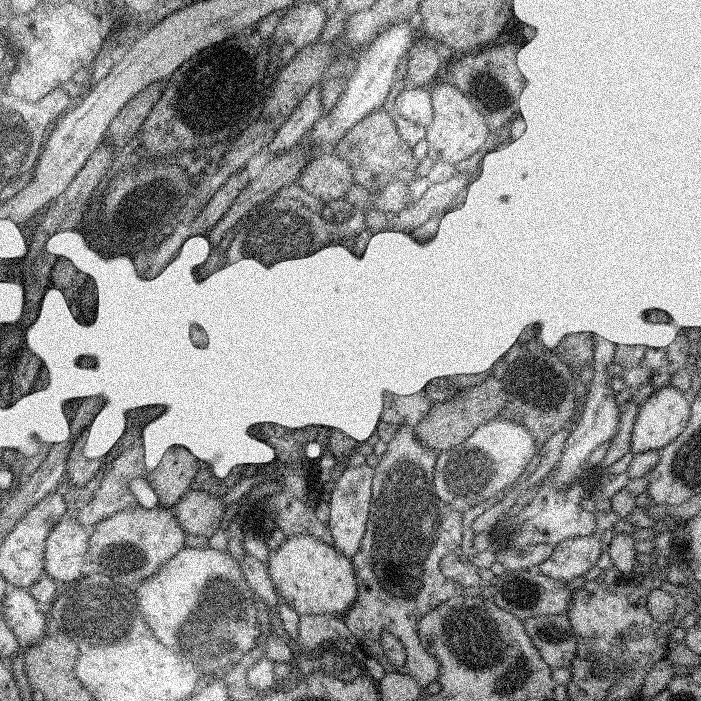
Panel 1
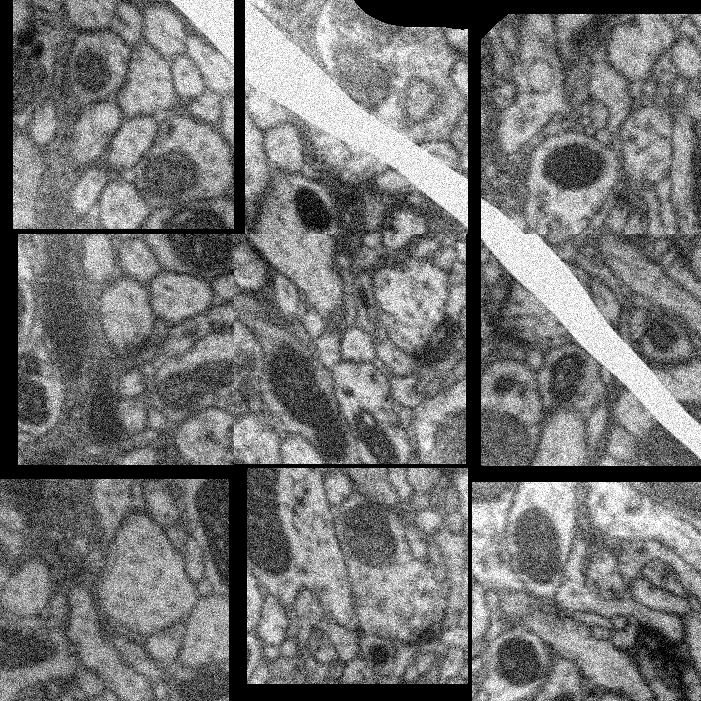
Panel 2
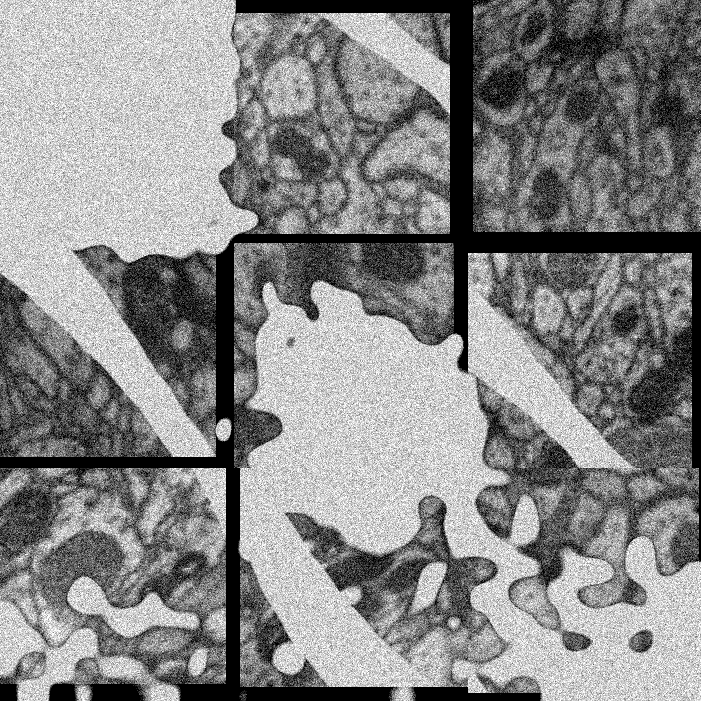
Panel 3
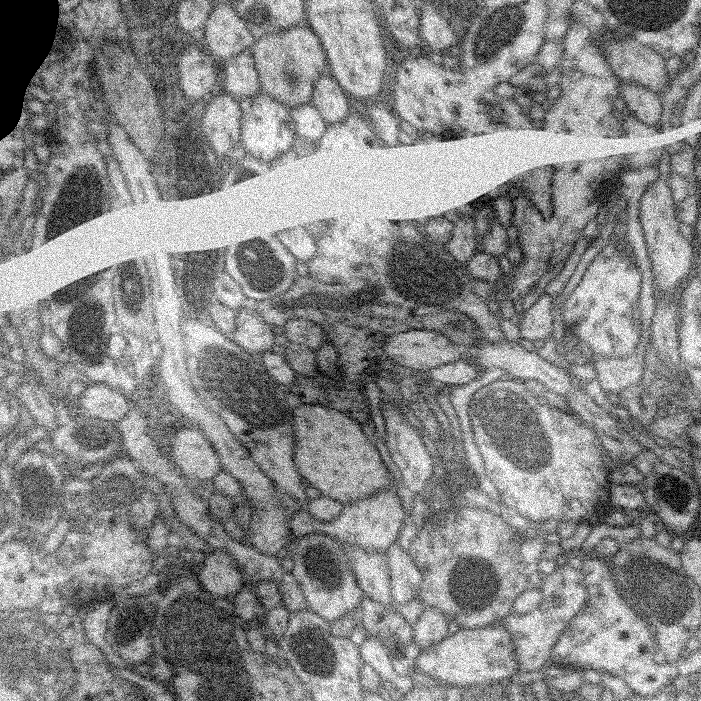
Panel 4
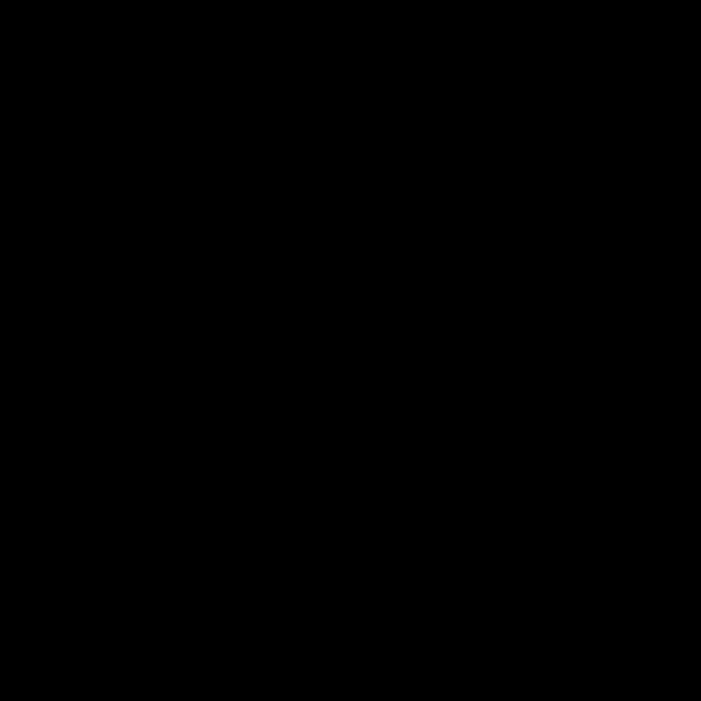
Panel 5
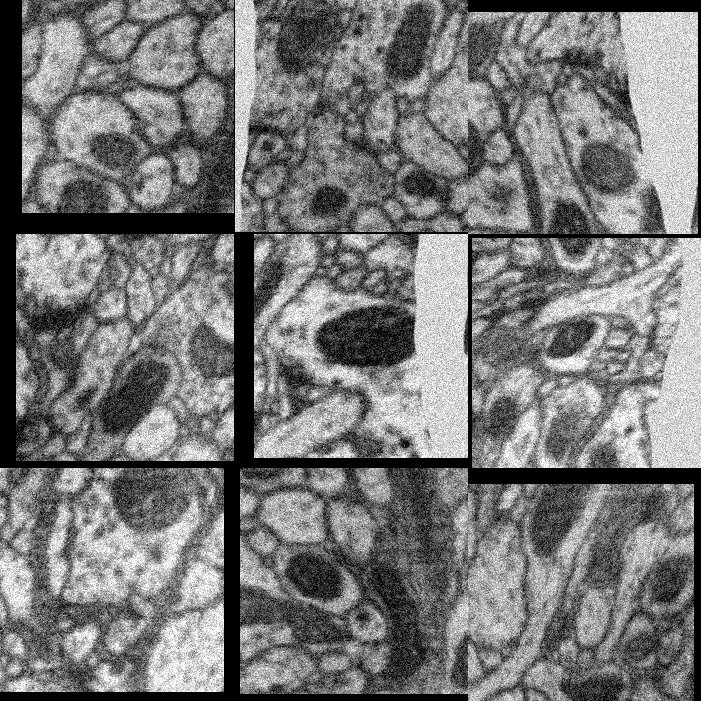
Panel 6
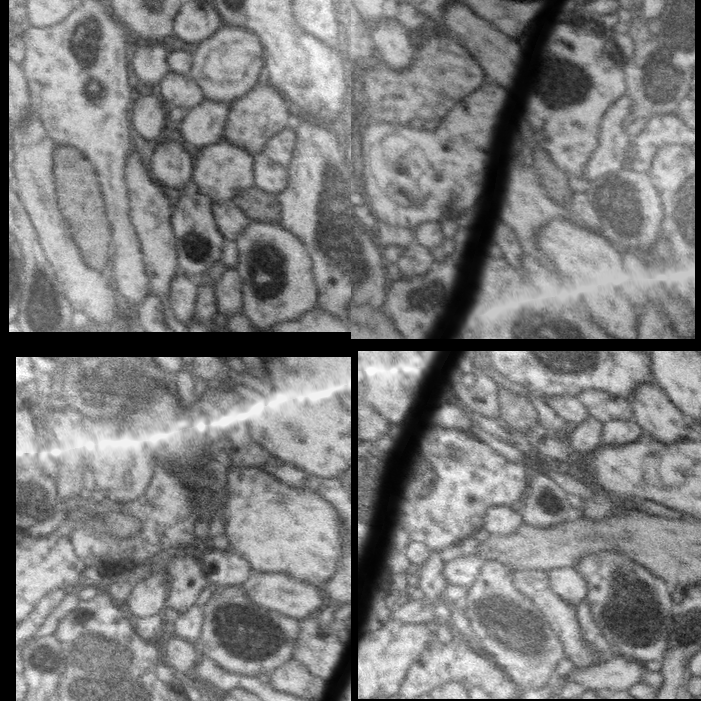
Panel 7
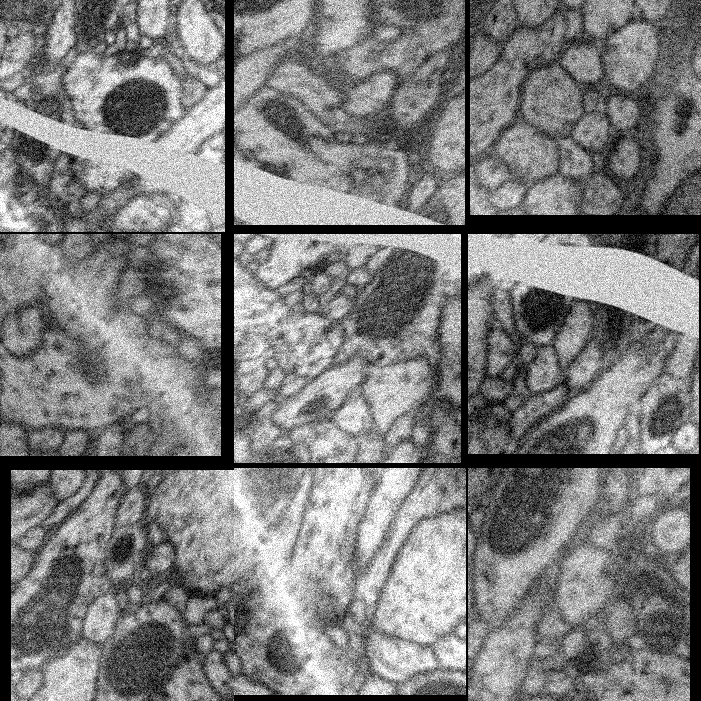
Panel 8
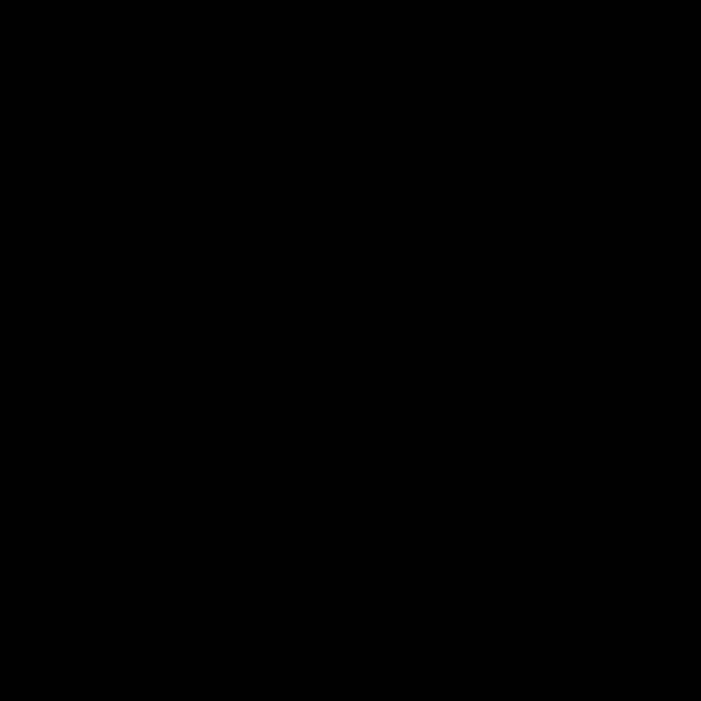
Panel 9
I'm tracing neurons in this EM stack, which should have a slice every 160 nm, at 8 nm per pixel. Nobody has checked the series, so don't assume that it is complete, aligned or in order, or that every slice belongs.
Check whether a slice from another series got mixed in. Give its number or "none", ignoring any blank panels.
1

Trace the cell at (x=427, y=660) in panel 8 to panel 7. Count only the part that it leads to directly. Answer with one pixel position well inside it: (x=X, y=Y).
(x=280, y=592)

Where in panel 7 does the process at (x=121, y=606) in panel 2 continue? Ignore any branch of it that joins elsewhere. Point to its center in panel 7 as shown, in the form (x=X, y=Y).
(x=284, y=530)

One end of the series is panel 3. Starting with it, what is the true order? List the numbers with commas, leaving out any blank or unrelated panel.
3, 2, 6, 4, 8, 7

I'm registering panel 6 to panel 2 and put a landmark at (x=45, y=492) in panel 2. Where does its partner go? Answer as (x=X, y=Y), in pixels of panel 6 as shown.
(x=612, y=498)

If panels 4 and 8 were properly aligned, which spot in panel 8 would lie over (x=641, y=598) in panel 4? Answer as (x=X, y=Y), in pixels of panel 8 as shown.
(x=151, y=674)

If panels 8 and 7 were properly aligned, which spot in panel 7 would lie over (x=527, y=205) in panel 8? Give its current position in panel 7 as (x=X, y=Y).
(x=246, y=189)

